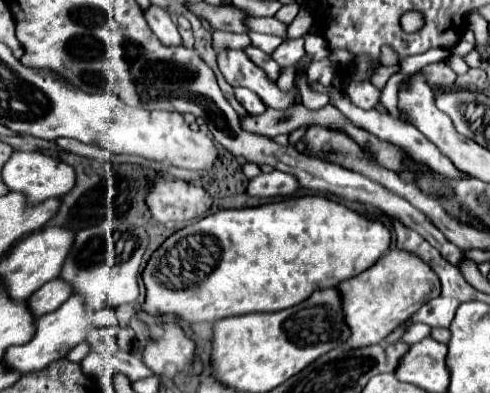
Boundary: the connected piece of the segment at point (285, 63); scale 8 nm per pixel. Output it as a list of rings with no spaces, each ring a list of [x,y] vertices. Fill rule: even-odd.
[[[297,38],[297,40],[291,40],[291,42],[283,42],[283,44],[271,54],[271,58],[273,58],[281,68],[297,66],[299,60],[305,56],[303,42],[305,42],[305,38]]]

